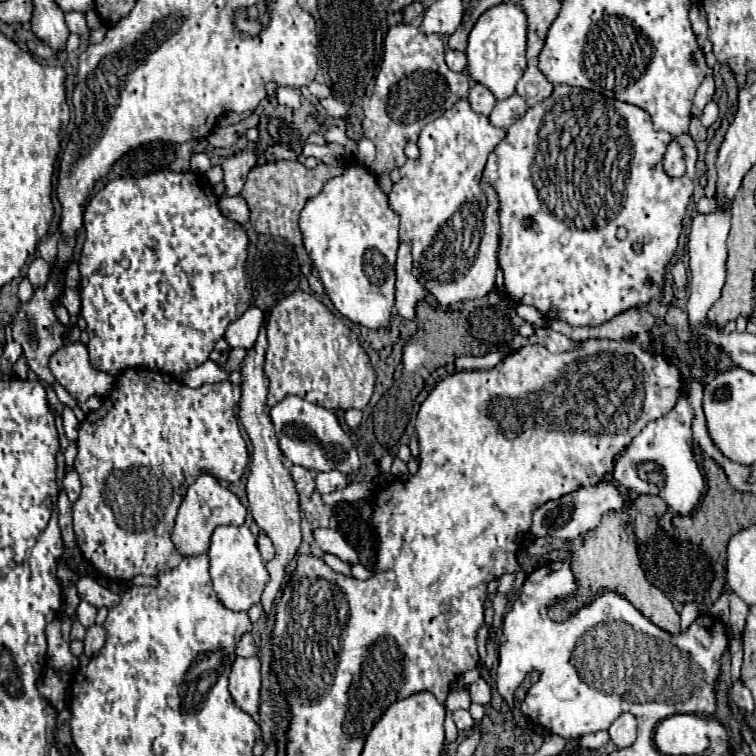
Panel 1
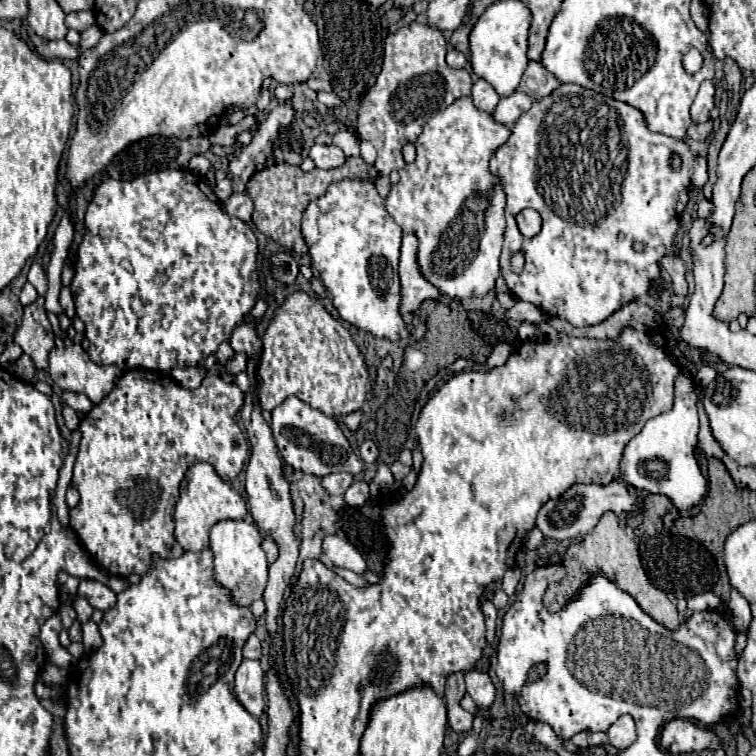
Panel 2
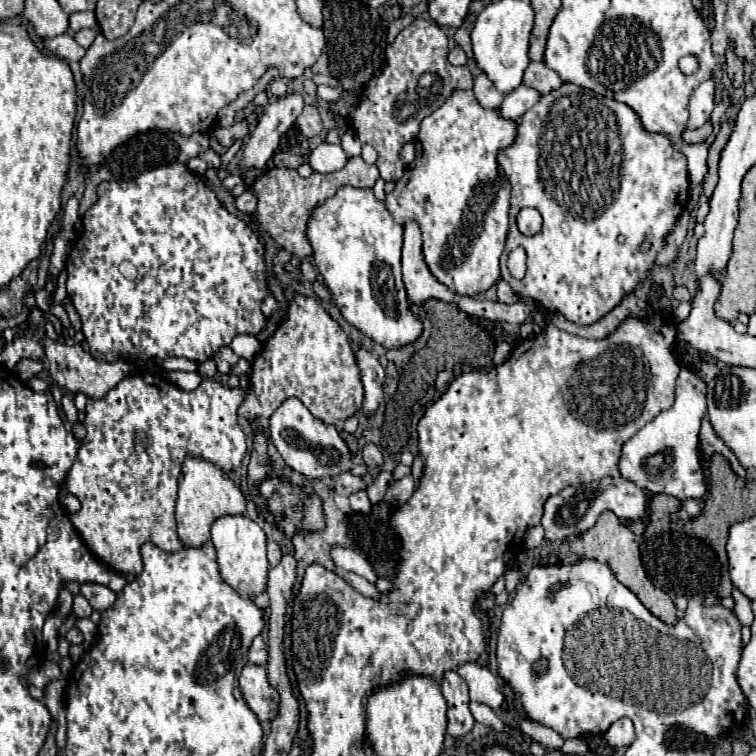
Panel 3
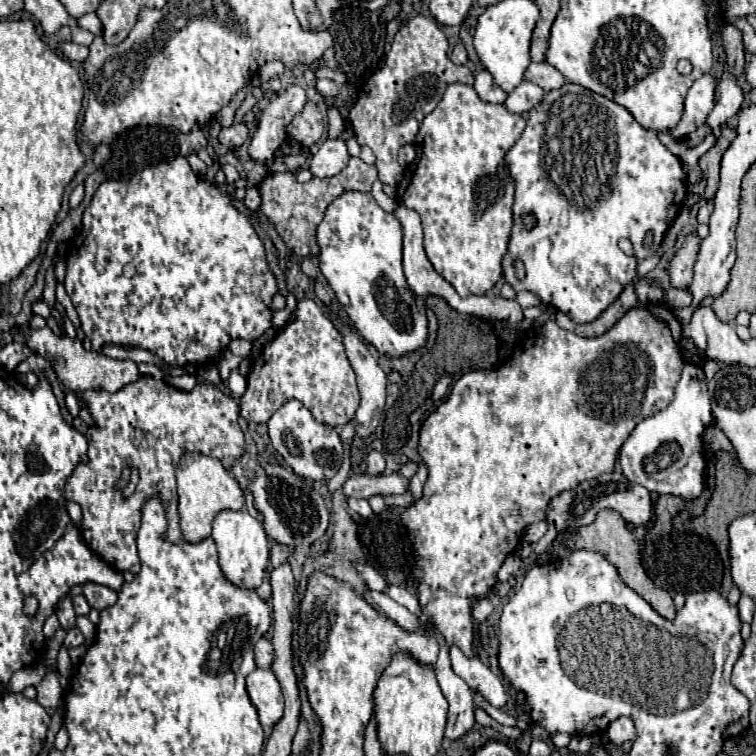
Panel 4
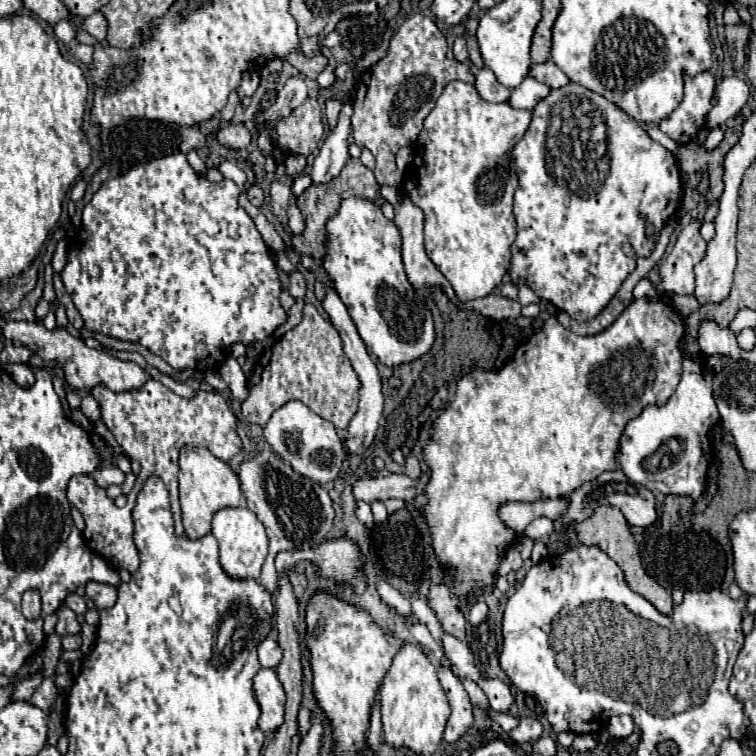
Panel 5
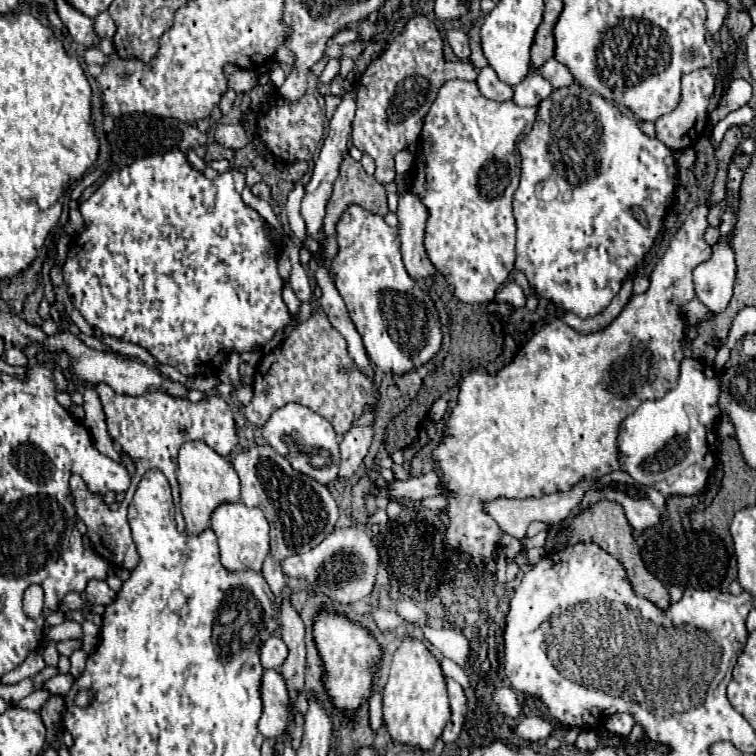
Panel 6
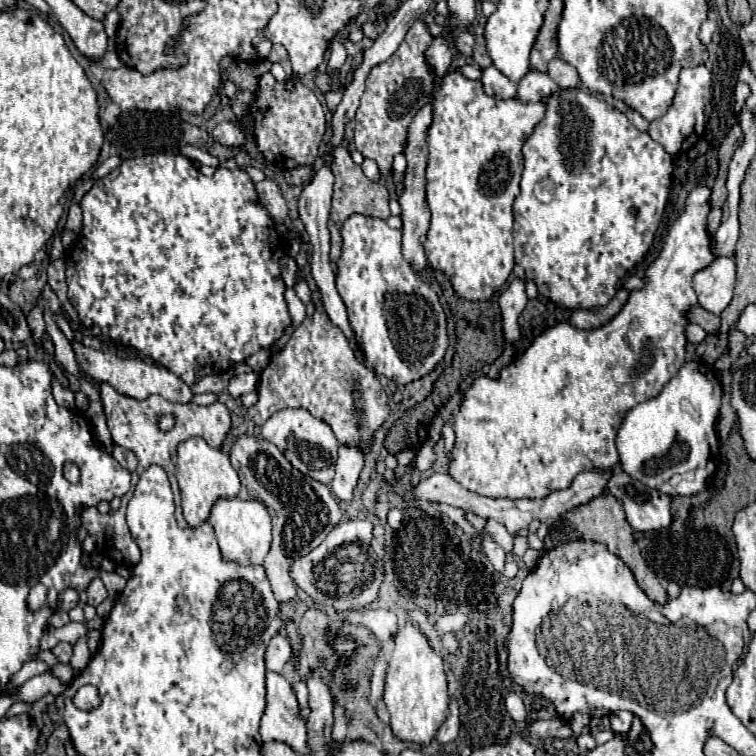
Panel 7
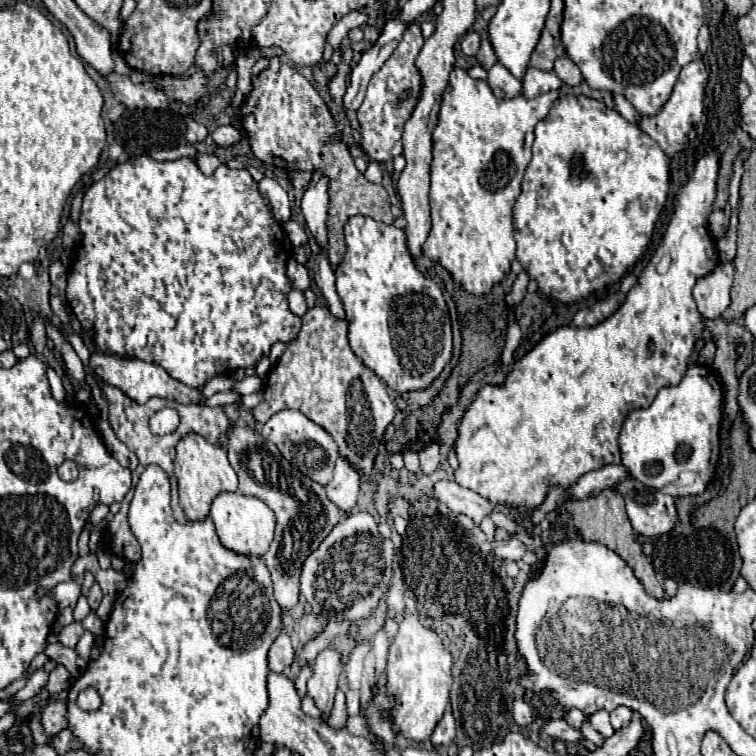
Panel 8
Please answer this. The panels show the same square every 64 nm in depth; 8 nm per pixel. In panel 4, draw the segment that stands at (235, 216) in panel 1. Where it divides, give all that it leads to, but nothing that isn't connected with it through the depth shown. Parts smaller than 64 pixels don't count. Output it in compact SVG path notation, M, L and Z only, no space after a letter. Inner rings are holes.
M248 188L246 192L246 198L244 198L244 204L248 210L258 210L260 204L262 204L262 196L260 196L260 190L258 188Z

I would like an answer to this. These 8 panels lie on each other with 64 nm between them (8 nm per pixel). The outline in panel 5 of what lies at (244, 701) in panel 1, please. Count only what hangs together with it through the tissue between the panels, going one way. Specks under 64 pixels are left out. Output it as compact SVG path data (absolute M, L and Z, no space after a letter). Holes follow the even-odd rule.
M260 670L256 674L256 680L254 680L254 692L256 692L256 700L258 700L260 710L262 710L258 726L264 734L274 734L284 722L284 696L286 696L276 672L274 670Z

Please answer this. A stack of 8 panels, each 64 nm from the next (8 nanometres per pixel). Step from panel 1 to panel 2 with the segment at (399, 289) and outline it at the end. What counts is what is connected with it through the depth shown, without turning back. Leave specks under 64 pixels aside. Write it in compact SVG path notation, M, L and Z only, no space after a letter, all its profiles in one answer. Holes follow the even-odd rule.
M406 232L400 248L400 282L402 282L402 312L414 312L428 298L442 298L442 292L422 274L418 264L416 232Z

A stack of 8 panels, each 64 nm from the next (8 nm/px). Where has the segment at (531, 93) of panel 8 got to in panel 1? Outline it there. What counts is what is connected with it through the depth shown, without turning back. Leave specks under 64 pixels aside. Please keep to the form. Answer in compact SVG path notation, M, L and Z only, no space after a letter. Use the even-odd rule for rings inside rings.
M512 94L510 98L500 100L500 102L496 104L496 108L494 108L492 114L490 114L490 122L492 122L494 126L498 126L498 128L508 128L508 126L512 126L520 116L524 116L526 110L528 110L526 100L524 100L522 96L518 96L518 94Z

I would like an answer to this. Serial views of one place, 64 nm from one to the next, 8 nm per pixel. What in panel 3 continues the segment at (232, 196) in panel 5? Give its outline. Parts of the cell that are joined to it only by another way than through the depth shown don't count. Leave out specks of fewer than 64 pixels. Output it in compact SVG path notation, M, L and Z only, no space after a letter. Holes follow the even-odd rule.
M186 164L160 166L128 182L102 182L98 200L82 222L84 232L66 260L66 292L78 308L82 332L96 360L124 358L142 366L148 358L188 358L200 364L222 346L230 346L236 334L258 336L266 328L260 310L262 300L270 296L264 248L250 226L230 214Z

